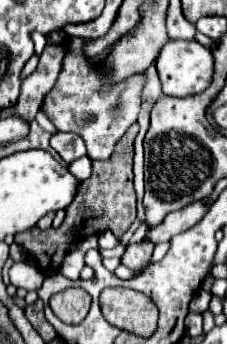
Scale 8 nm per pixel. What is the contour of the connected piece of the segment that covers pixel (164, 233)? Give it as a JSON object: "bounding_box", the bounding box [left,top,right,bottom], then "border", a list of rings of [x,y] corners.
{"bounding_box":[148,201,210,243],"border":[[[194,201],[192,205],[188,205],[188,207],[180,209],[180,211],[174,211],[170,215],[166,215],[166,219],[160,225],[156,225],[156,227],[152,227],[148,231],[148,239],[154,241],[154,243],[168,241],[170,237],[174,237],[174,235],[178,235],[178,233],[194,227],[194,223],[198,223],[208,209],[210,209],[208,203]]]}

